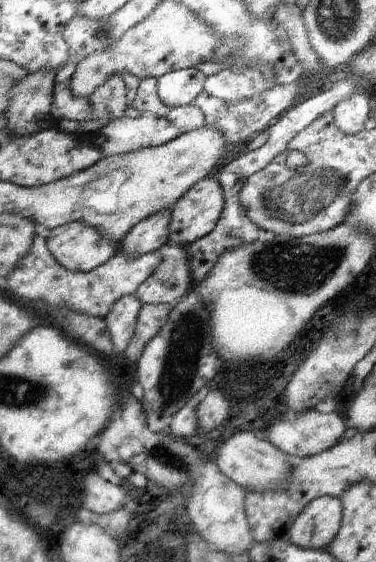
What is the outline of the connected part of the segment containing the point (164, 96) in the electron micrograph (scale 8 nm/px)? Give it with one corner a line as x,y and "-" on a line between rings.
197,67
169,72
157,80
157,95
170,109
192,104
204,91
205,78

